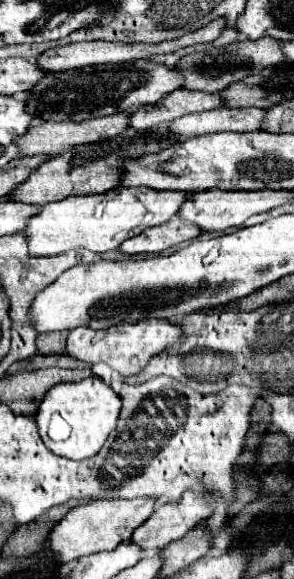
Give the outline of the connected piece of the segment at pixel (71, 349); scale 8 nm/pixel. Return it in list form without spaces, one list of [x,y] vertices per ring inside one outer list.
[[[144,320],[136,324],[122,324],[112,326],[108,330],[90,330],[90,328],[74,328],[66,338],[66,354],[72,358],[78,358],[88,364],[106,362],[110,368],[118,370],[122,376],[138,374],[152,356],[166,350],[170,344],[180,342],[182,332],[174,324],[166,320]]]

